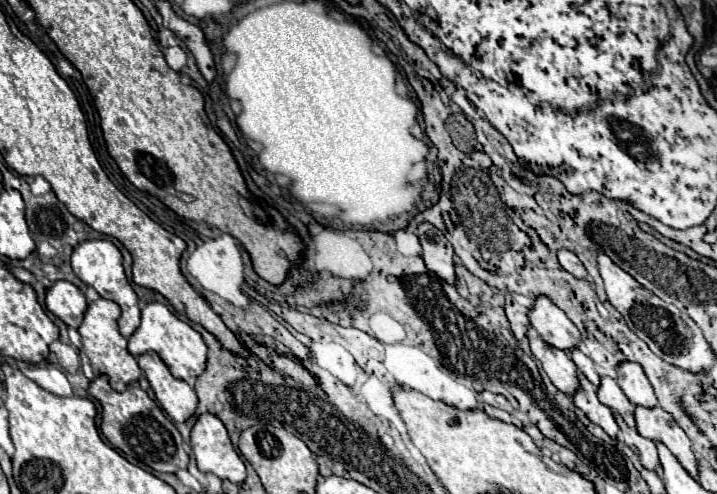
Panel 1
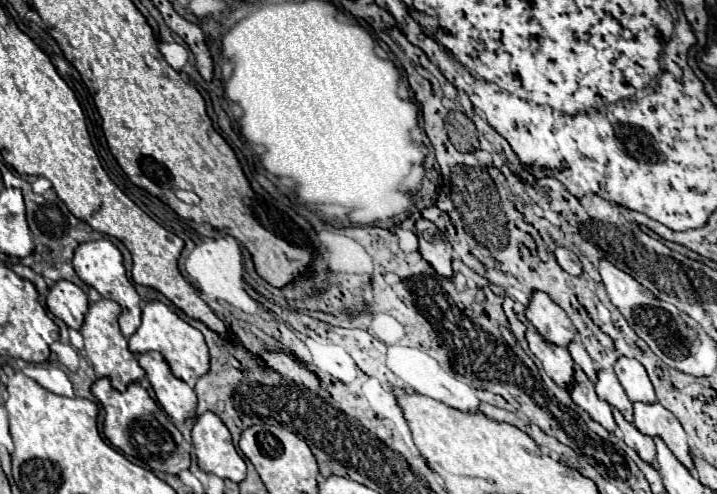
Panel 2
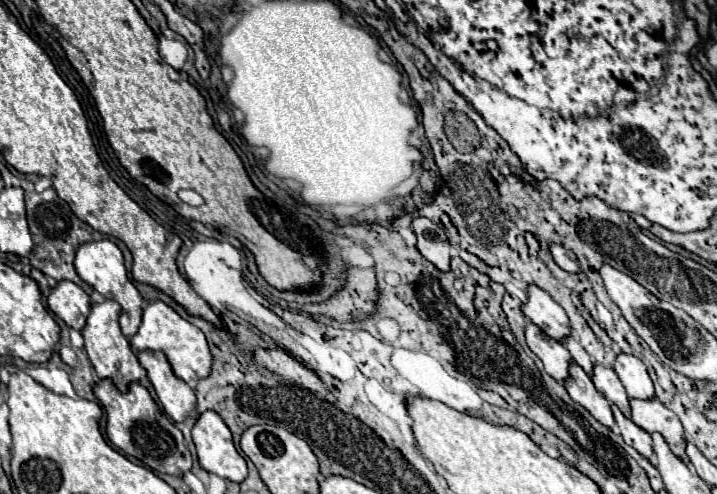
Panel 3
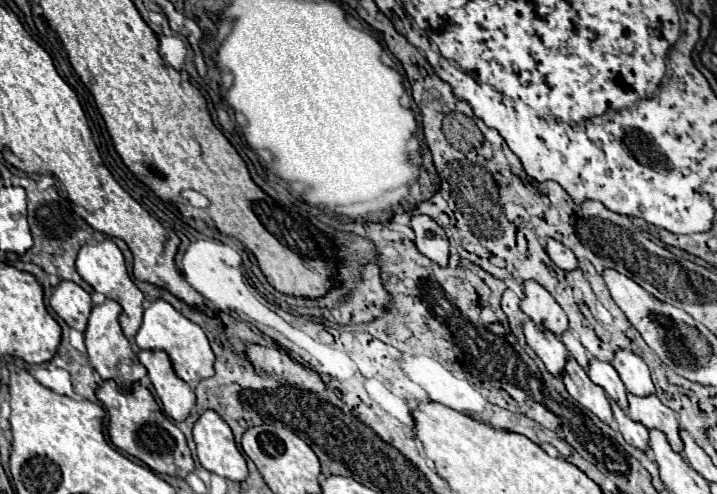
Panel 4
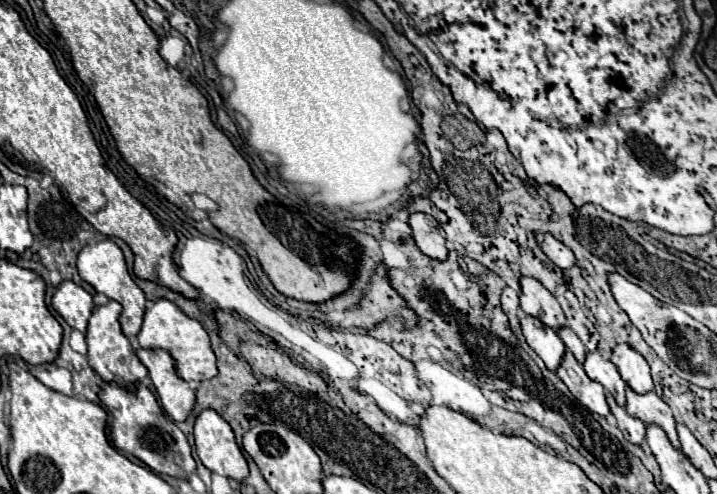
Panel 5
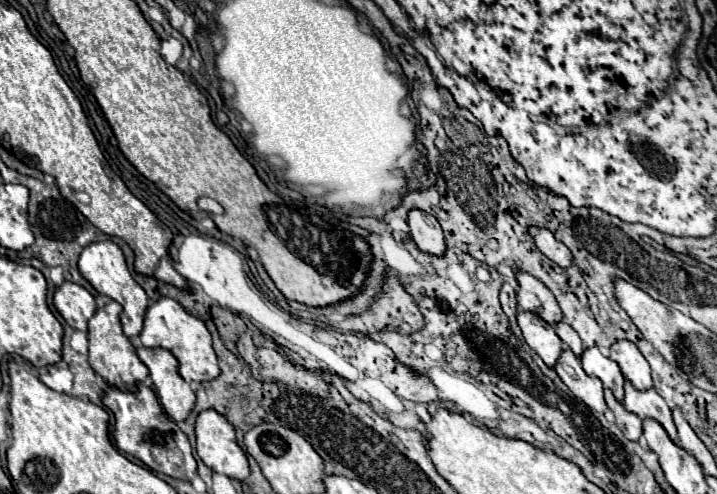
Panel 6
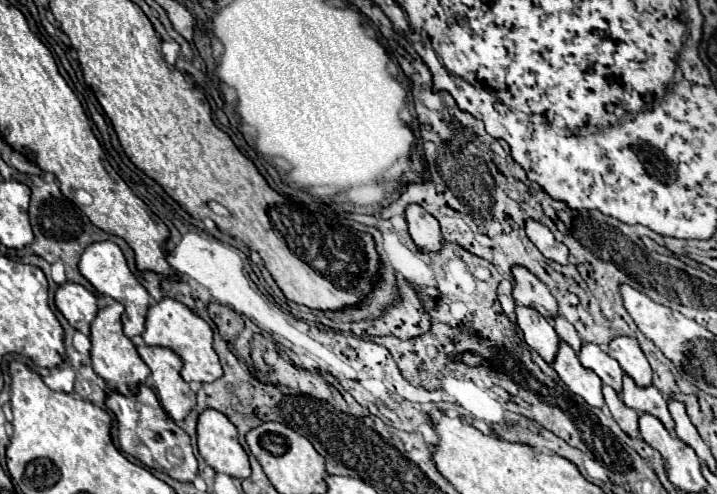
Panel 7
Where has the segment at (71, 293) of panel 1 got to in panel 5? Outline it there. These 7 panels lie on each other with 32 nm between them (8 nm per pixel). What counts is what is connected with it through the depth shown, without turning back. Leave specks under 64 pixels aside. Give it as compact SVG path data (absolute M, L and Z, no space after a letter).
M64 280L54 296L52 296L52 306L54 310L76 330L86 332L88 326L88 318L92 316L96 304L92 300L92 296L78 284Z

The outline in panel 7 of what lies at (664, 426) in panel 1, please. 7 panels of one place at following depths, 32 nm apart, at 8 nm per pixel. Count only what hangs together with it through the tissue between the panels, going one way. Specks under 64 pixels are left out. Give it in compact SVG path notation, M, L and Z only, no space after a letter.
M624 374L622 400L626 406L634 408L638 414L648 412L648 414L656 416L674 434L674 420L670 418L670 412L666 408L666 400L654 384L646 386L646 388L638 388L638 384L634 384L634 380L630 380L630 376Z

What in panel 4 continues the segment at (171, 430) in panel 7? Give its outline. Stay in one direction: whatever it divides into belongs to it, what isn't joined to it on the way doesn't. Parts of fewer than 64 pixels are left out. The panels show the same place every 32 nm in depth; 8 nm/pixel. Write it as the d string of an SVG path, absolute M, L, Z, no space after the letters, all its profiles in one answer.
M106 380L96 390L96 396L104 404L104 408L110 416L108 434L110 434L112 444L118 450L138 458L140 462L144 462L148 468L152 468L158 474L186 478L194 470L192 452L188 448L188 442L186 442L182 430L172 420L168 420L168 416L160 410L158 402L154 400L152 392L146 386L136 382L132 390L122 390L112 380Z

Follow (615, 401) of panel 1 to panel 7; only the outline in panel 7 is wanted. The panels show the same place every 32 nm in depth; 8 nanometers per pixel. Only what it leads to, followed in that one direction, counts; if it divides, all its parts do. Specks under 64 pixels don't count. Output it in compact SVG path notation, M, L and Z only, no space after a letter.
M582 342L578 358L586 368L594 370L604 384L612 386L618 394L622 392L622 368L620 368L620 364L610 354L606 354L598 344Z

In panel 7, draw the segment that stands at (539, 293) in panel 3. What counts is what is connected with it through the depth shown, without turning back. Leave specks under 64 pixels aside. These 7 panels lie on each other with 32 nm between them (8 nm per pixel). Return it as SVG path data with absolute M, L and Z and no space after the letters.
M514 266L512 268L512 276L514 276L514 288L512 288L512 296L516 300L516 304L528 306L538 310L542 316L556 316L558 308L556 308L556 300L550 294L550 290L546 288L546 284L542 280L538 280L528 268L522 266Z

